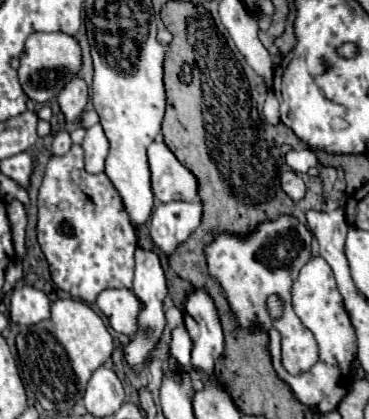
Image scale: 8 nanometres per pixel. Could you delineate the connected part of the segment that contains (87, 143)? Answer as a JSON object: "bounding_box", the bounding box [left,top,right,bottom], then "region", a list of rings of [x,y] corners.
{"bounding_box":[83,123,109,173],"region":[[[99,123],[85,131],[83,151],[85,151],[85,169],[89,173],[101,173],[105,169],[105,157],[109,153],[109,141],[107,141]]]}

